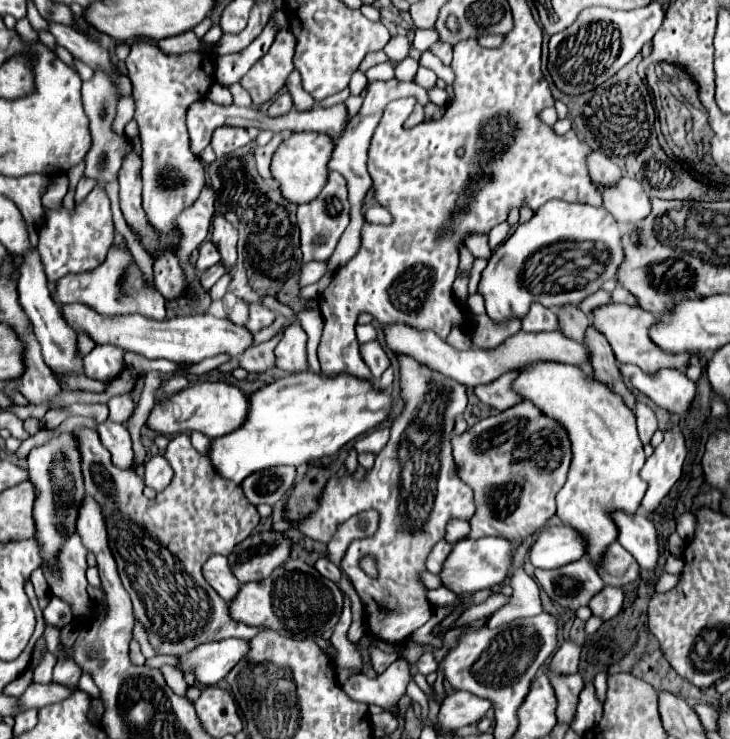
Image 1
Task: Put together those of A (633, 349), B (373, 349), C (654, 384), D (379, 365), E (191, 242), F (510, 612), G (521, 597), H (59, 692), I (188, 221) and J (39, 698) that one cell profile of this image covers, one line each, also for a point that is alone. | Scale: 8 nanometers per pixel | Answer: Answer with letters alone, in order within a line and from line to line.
A
B D
C
E I
F G
H J

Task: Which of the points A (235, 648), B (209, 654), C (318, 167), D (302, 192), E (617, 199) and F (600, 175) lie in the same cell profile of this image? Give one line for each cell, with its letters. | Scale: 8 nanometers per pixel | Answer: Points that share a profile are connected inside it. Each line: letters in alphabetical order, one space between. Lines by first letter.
A B
C D
E
F

